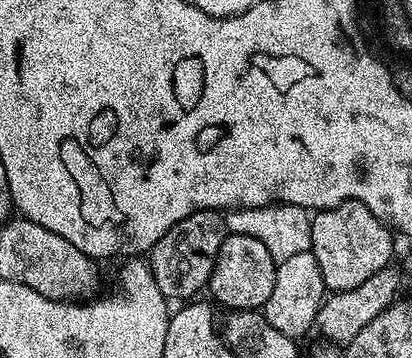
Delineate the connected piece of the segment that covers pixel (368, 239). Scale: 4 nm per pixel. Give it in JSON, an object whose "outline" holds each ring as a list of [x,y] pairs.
{"outline":[[[347,199],[336,207],[324,207],[311,215],[311,252],[317,257],[317,265],[321,269],[324,288],[328,292],[355,291],[365,281],[375,278],[376,275],[386,272],[387,262],[395,251],[395,243],[391,240],[392,228],[388,227],[369,209],[356,199]]]}

